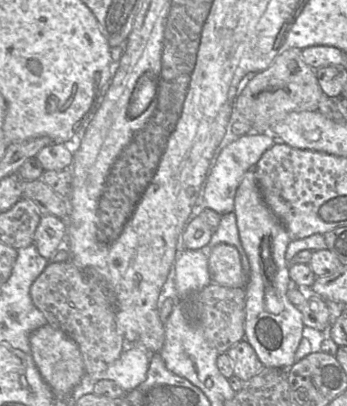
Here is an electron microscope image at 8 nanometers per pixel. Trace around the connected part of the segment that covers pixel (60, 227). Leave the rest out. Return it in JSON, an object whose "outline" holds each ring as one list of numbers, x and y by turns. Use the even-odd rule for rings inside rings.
{"outline":[[43,215,34,233,33,244,39,254,49,260,60,242,66,238,66,220,54,215]]}

